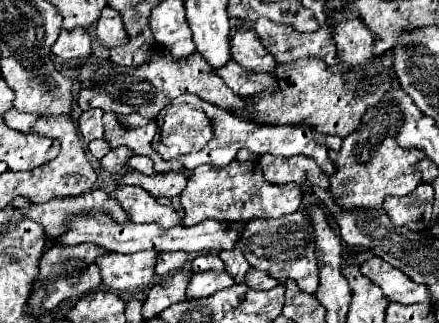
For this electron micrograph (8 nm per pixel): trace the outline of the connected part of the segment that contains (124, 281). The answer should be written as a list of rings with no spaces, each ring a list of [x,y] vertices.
[[[141,251],[133,255],[121,255],[121,253],[105,253],[95,259],[95,263],[101,269],[101,281],[109,289],[127,291],[145,287],[153,281],[153,265],[155,265],[157,253]]]

